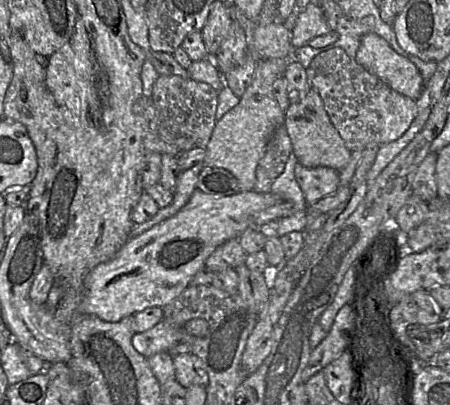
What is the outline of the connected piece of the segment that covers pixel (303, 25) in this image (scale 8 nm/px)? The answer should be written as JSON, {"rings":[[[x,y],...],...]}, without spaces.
{"rings":[[[317,2],[309,3],[298,15],[291,29],[291,42],[297,49],[307,46],[318,36],[332,32],[321,6]]]}

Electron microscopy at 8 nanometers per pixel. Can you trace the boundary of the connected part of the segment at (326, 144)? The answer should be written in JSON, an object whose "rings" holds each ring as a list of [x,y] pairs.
{"rings":[[[293,58],[283,78],[288,82],[287,92],[298,90],[300,97],[299,102],[290,103],[285,110],[283,123],[291,139],[296,159],[308,168],[329,167],[336,171],[342,170],[350,162],[353,152],[332,124],[320,95],[308,81],[306,68],[296,58]]]}

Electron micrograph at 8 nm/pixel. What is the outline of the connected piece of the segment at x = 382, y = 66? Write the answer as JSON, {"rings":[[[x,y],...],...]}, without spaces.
{"rings":[[[367,33],[355,60],[396,92],[415,100],[421,96],[426,82],[416,65],[398,54],[390,44],[375,33]]]}

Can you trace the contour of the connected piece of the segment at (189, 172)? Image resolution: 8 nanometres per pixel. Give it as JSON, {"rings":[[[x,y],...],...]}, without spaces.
{"rings":[[[203,162],[184,171],[179,171],[172,202],[168,206],[160,208],[149,220],[140,224],[132,224],[129,238],[140,235],[180,211],[189,201],[192,193],[196,189],[199,173],[205,164],[206,163]]]}

